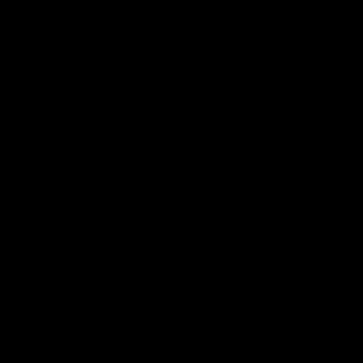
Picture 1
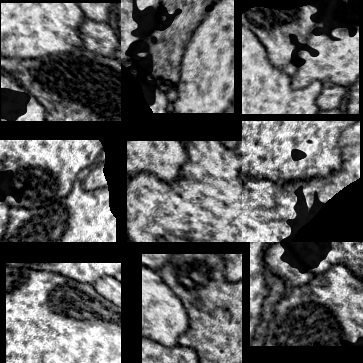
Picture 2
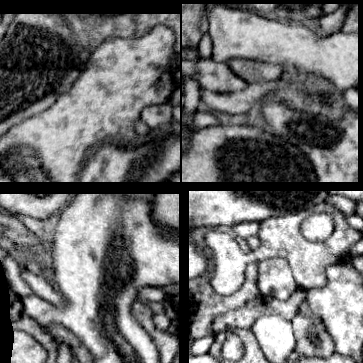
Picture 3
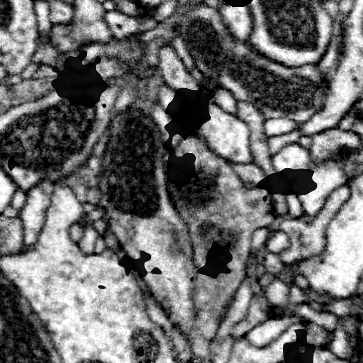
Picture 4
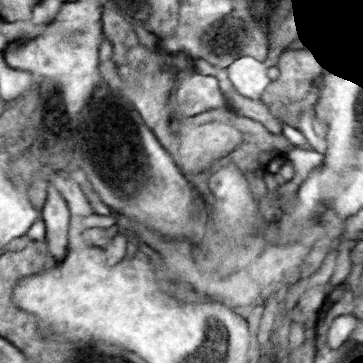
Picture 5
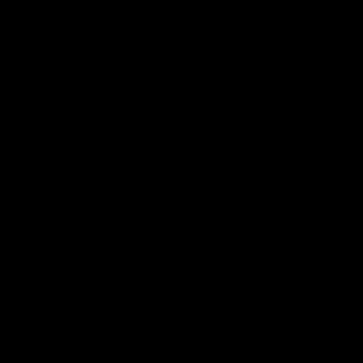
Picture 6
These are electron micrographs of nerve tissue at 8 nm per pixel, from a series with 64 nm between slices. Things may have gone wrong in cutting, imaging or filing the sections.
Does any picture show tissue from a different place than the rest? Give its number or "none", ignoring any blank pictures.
2

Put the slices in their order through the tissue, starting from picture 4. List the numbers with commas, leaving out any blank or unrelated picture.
4, 5, 3

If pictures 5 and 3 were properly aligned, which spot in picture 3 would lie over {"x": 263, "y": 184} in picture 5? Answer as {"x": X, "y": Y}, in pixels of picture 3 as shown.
{"x": 157, "y": 298}

